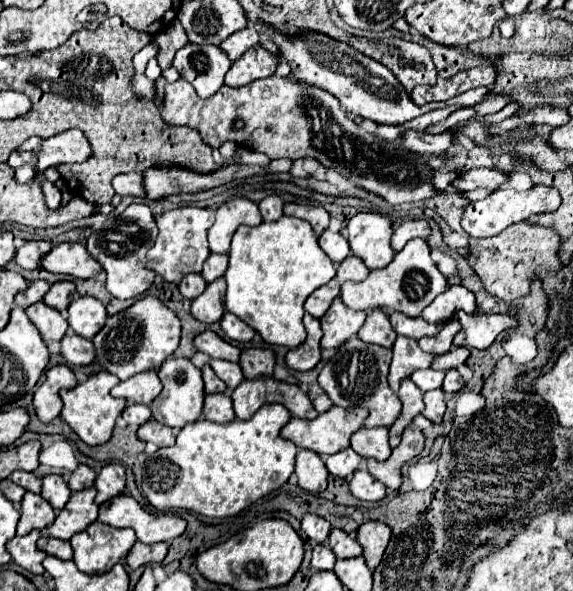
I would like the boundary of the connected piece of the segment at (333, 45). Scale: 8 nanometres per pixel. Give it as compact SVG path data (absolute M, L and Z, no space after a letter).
M267 27L267 35L281 47L283 57L291 65L291 71L297 73L297 79L301 83L315 85L315 87L329 91L331 95L335 95L339 99L341 107L347 113L359 115L363 119L371 119L371 121L381 123L381 125L403 125L405 121L419 117L423 113L429 113L433 109L439 109L439 107L450 105L474 106L487 99L489 94L487 87L477 87L449 99L449 101L433 102L429 105L423 105L423 107L417 107L411 101L411 97L407 95L405 87L401 87L401 83L397 81L397 77L389 69L385 69L375 59L361 55L359 51L349 47L347 43L335 41L323 33L305 33L301 37L291 39L287 35L277 35L277 31L273 31L269 27Z

